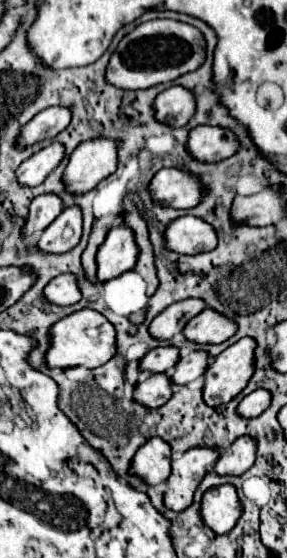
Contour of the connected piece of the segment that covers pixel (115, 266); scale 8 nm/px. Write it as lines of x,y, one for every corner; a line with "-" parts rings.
123,224
113,226
97,250
97,280
107,282
131,270
137,262
137,254
139,248
133,240
133,232

